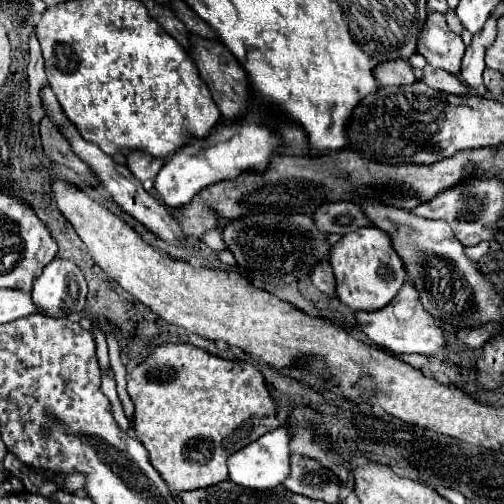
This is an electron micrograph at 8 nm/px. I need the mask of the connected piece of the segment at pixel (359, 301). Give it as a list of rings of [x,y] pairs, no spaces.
[[[376,227],[358,229],[342,237],[330,249],[330,265],[336,277],[336,295],[354,311],[376,311],[388,305],[406,281],[402,259],[396,255],[390,237]]]

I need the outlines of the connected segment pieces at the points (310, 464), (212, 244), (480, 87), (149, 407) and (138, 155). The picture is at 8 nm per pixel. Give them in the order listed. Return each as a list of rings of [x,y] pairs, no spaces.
[[[298,453],[292,455],[292,473],[284,481],[284,487],[292,493],[326,503],[340,503],[342,495],[342,481],[332,469],[326,469],[316,459]]]
[[[218,229],[208,231],[208,233],[202,237],[202,241],[204,241],[210,249],[214,249],[214,251],[224,251],[224,249],[226,249],[226,243],[222,241],[222,233],[220,233]]]
[[[488,17],[484,29],[480,35],[474,35],[472,45],[466,49],[462,57],[462,75],[460,79],[464,85],[474,89],[478,95],[486,95],[486,87],[482,83],[482,71],[486,69],[484,63],[484,51],[490,47],[496,39],[496,17]]]
[[[166,343],[126,375],[128,395],[136,403],[134,435],[150,453],[150,463],[174,493],[210,487],[228,479],[226,459],[280,425],[274,399],[262,373],[248,361],[228,361],[188,343]]]
[[[134,151],[134,153],[128,155],[128,169],[140,181],[154,179],[158,175],[158,171],[162,169],[164,163],[166,163],[166,159],[150,157],[150,153],[142,153],[142,151]]]

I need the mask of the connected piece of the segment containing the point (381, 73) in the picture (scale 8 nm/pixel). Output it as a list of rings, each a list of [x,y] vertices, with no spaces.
[[[404,59],[382,61],[382,65],[374,69],[374,77],[378,77],[380,85],[408,85],[416,81],[410,63]]]

